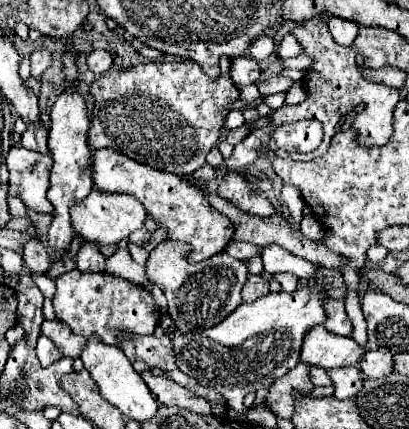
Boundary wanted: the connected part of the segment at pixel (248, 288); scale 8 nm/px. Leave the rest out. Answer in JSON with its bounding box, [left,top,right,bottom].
[242,274,270,302]

